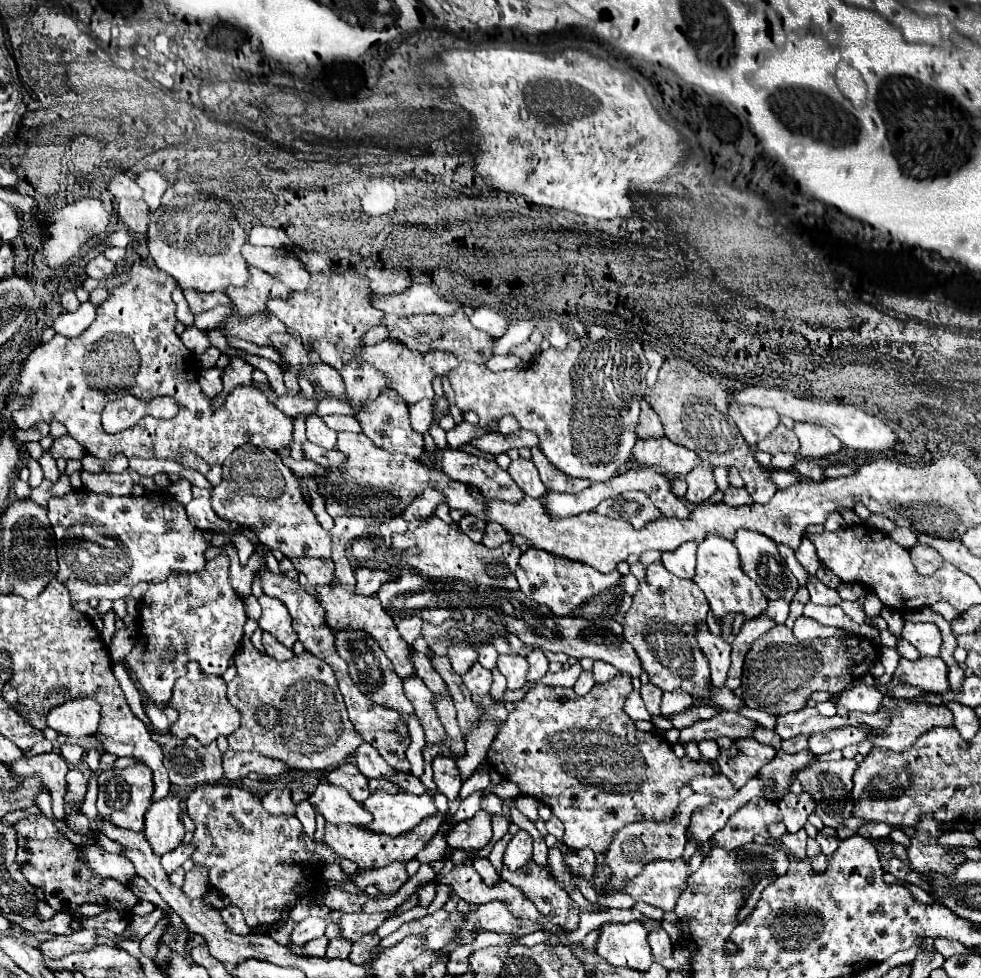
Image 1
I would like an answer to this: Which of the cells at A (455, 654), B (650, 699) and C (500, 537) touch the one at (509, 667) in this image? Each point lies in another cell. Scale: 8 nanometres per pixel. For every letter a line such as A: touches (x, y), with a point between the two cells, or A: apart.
A: apart
B: apart
C: apart

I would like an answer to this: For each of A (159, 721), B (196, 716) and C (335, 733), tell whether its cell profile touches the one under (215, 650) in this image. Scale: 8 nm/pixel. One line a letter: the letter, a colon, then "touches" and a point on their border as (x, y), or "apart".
A: touches (154, 701)
B: touches (186, 672)
C: touches (236, 650)

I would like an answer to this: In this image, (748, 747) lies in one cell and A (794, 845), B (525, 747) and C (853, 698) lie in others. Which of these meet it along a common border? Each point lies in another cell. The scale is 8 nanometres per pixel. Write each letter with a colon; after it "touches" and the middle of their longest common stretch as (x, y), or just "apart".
A: apart
B: touches (717, 768)
C: apart

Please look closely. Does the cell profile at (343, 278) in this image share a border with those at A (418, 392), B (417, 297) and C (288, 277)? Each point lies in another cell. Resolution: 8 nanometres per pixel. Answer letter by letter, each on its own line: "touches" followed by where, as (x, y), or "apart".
A: touches (370, 364)
B: touches (376, 308)
C: touches (308, 285)

